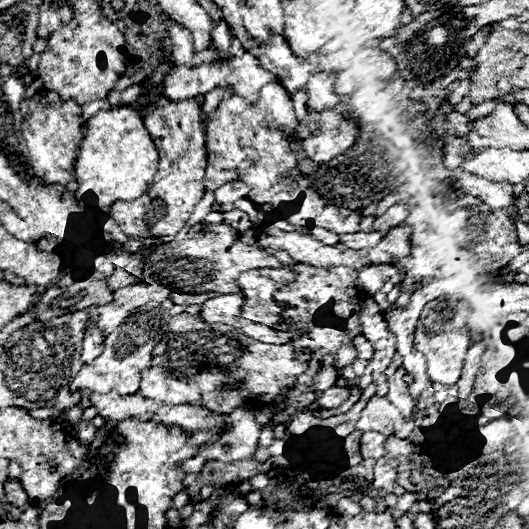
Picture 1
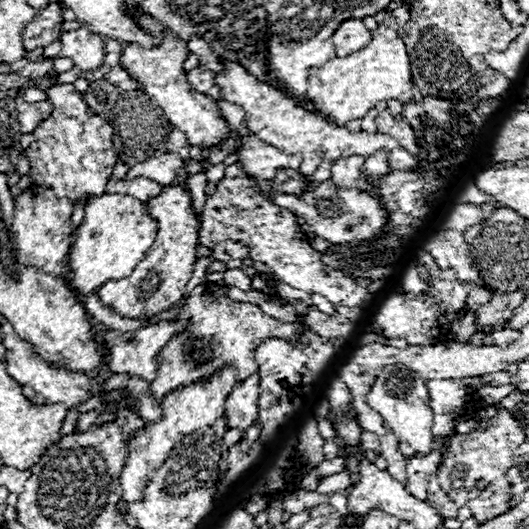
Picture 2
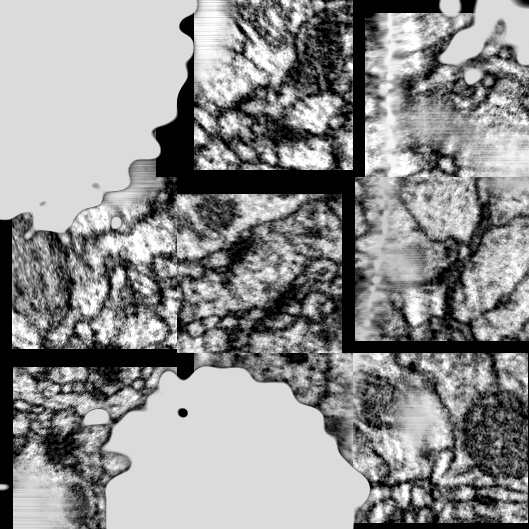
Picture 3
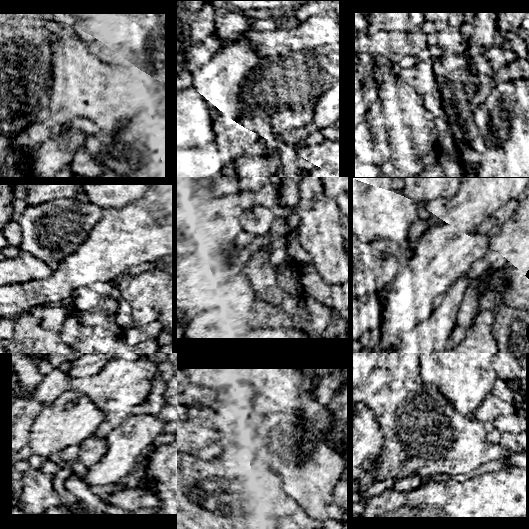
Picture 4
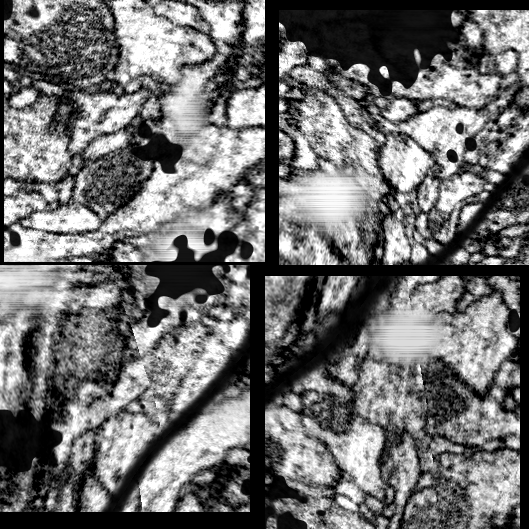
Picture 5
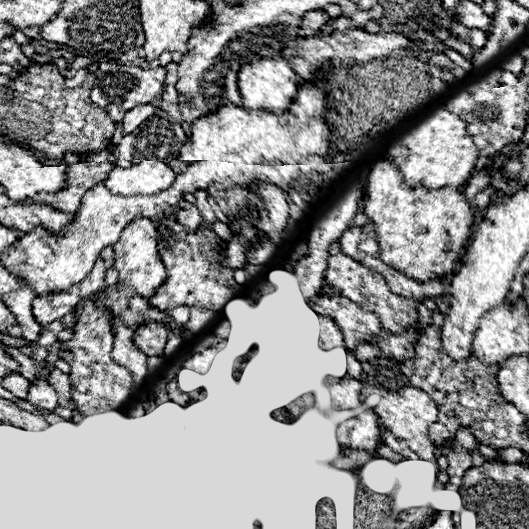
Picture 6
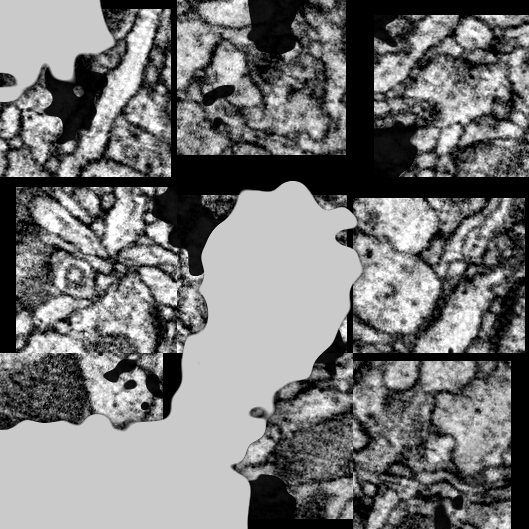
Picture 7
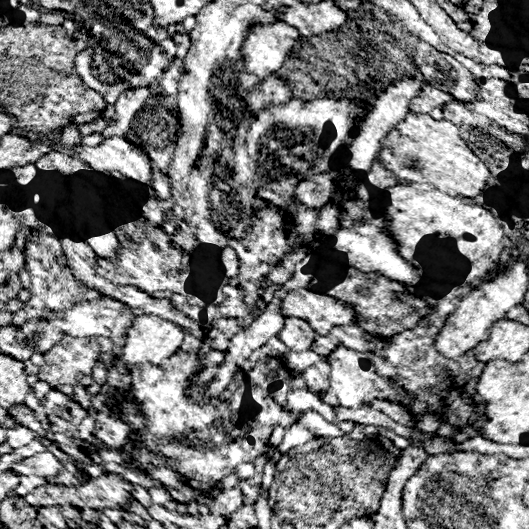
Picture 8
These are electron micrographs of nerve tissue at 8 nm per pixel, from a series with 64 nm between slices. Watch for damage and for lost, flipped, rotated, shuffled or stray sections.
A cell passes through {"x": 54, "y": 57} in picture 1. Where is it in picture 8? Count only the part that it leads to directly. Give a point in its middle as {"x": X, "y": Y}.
{"x": 503, "y": 136}

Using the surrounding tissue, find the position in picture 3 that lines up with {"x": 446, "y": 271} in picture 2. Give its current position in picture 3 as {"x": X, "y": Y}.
{"x": 103, "y": 296}

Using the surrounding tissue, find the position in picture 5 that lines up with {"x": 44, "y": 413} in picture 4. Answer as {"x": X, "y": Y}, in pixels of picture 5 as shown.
{"x": 383, "y": 149}

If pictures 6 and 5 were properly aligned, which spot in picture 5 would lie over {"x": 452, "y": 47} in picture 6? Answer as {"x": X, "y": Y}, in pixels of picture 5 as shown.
{"x": 126, "y": 276}

